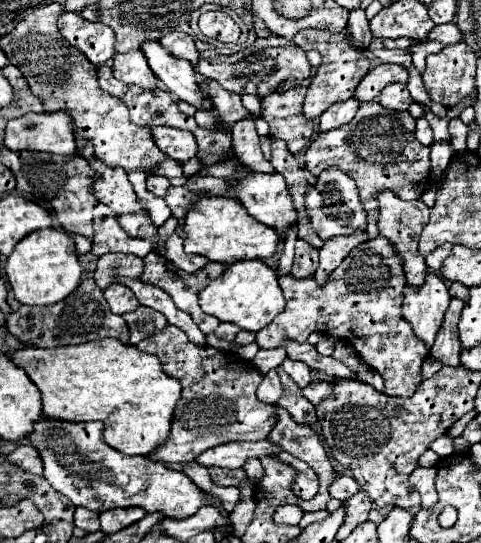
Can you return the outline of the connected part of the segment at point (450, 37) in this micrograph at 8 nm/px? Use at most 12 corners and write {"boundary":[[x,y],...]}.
{"boundary":[[455,23],[435,25],[427,41],[443,45],[463,41]]}

